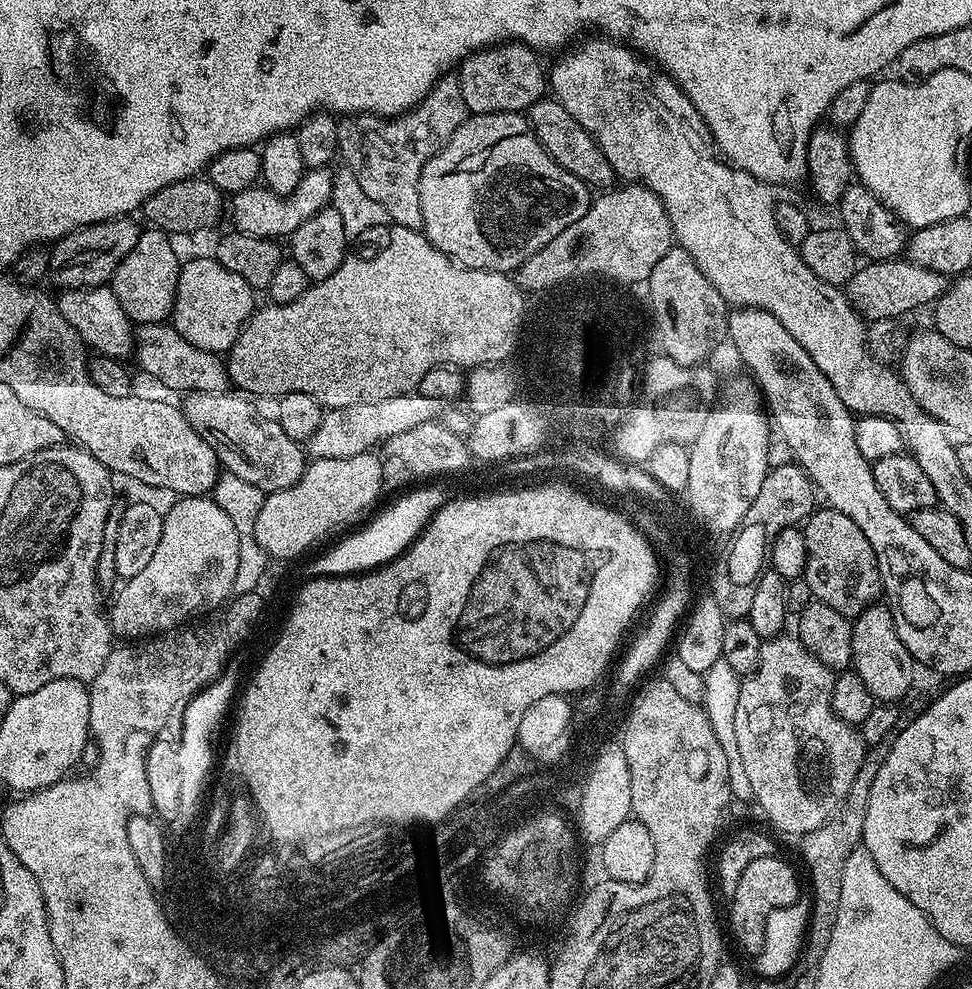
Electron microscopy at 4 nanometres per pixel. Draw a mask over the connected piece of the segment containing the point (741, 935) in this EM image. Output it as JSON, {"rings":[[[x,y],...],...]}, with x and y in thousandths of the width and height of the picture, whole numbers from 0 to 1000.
{"rings":[[[801,865],[779,868],[763,883],[759,898],[749,914],[749,934],[753,937],[753,946],[757,954],[772,969],[778,969],[787,951],[788,928],[801,917],[813,916],[825,906],[823,894],[819,891],[819,882],[802,870]]]}

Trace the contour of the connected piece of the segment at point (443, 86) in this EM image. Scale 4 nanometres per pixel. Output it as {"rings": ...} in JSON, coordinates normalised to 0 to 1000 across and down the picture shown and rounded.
{"rings":[[[458,75],[428,104],[428,108],[412,117],[355,116],[347,124],[348,158],[358,165],[355,166],[357,173],[366,179],[377,200],[393,204],[403,226],[432,233],[436,225],[430,187],[436,165],[457,149],[481,116],[472,76]]]}

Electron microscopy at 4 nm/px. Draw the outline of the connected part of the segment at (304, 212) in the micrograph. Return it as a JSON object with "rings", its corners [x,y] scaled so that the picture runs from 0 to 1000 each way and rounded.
{"rings":[[[341,169],[318,170],[313,179],[298,192],[296,198],[282,196],[277,190],[271,188],[258,188],[248,194],[242,195],[237,202],[237,214],[239,210],[238,230],[245,235],[252,235],[258,239],[275,239],[277,241],[299,240],[311,224],[321,220],[333,210],[338,209],[342,201],[342,188],[344,174]]]}

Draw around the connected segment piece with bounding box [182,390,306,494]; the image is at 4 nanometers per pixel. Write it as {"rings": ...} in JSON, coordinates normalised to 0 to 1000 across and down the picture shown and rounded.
{"rings":[[[243,394],[195,396],[188,404],[191,427],[195,427],[195,431],[200,431],[200,435],[204,435],[206,442],[216,450],[216,455],[220,455],[230,477],[265,491],[265,495],[273,499],[294,495],[311,483],[315,457],[310,446],[298,443],[284,423],[271,421],[254,399]]]}

